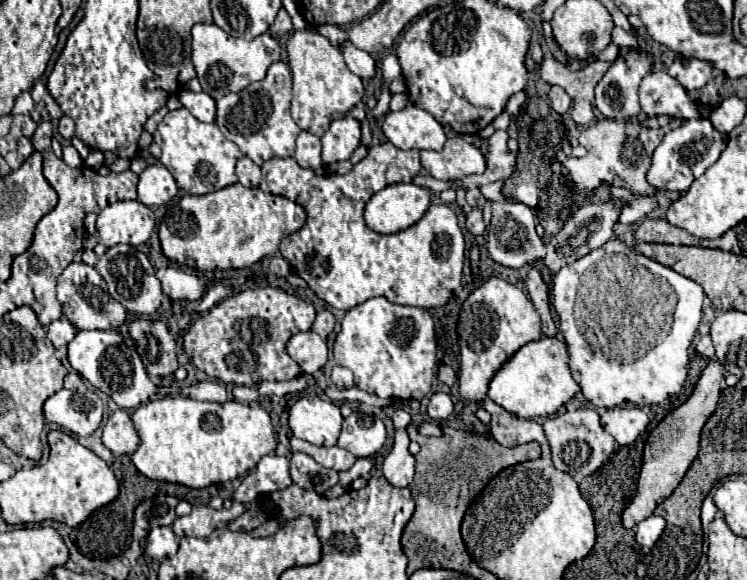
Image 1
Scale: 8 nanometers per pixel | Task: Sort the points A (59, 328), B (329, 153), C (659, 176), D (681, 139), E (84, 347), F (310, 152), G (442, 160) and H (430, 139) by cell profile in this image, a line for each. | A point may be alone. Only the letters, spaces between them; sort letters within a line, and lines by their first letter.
A
B
C D
E
F
G
H

